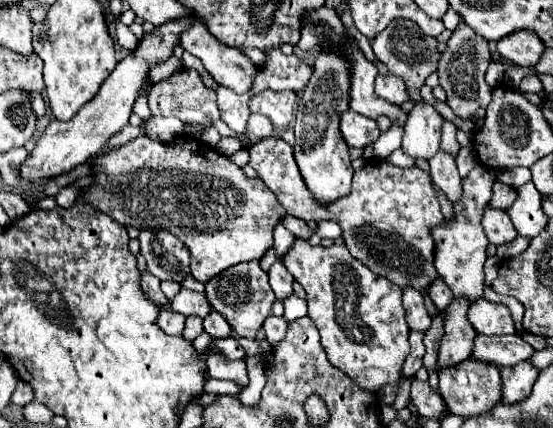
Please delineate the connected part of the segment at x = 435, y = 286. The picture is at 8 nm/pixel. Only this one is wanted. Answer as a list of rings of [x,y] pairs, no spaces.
[[[441,276],[431,282],[431,286],[427,288],[427,294],[431,296],[433,304],[435,304],[439,310],[443,310],[445,304],[449,304],[449,300],[453,298],[453,292],[449,292],[449,286],[445,286],[445,282],[443,282]]]

